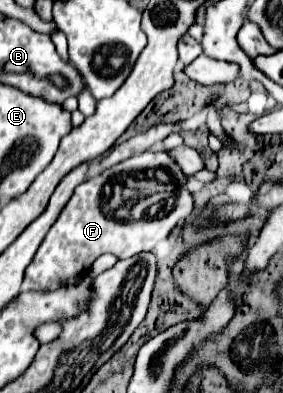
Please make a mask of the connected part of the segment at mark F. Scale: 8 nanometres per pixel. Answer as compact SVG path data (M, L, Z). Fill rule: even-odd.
M151 150L137 154L129 160L123 160L117 166L111 166L105 172L101 172L99 176L87 178L83 184L79 184L75 188L75 194L71 196L71 200L59 214L57 222L47 232L33 262L27 266L25 276L29 280L33 280L35 284L39 284L43 290L47 290L51 286L63 284L69 278L85 274L91 268L91 264L105 252L111 252L117 258L131 258L139 252L153 250L157 242L165 240L177 224L181 224L183 220L187 220L193 214L193 194L185 188L185 184L187 184L187 176L183 172L179 172L179 166L175 164L175 160L167 152L151 152ZM159 166L173 172L173 178L179 182L179 196L175 200L173 212L169 212L165 218L141 220L141 222L133 222L133 220L119 222L103 212L103 206L101 206L103 204L103 186L107 182L111 182L111 178L115 178L115 174L131 172L131 170L149 170L149 168L159 168Z

